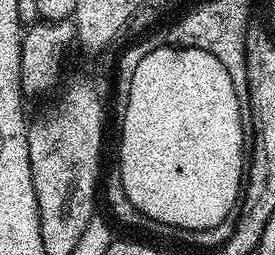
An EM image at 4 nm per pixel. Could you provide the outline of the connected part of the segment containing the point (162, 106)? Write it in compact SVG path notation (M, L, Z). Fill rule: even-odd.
M162 46L151 50L151 54L147 54L147 58L143 58L139 62L139 66L135 66L135 74L128 76L127 84L129 84L129 97L125 100L125 117L121 120L121 165L119 165L119 171L123 182L123 190L127 194L127 198L131 198L131 206L135 206L135 210L141 213L146 221L166 224L172 228L180 228L189 234L206 232L209 228L219 226L219 222L223 222L223 218L227 218L238 207L239 197L243 192L243 173L247 168L247 128L246 125L245 128L241 125L243 117L239 110L239 98L235 98L235 86L231 86L231 74L227 74L227 70L223 70L223 62L219 62L219 58L215 58L215 54L207 54L207 50Z

